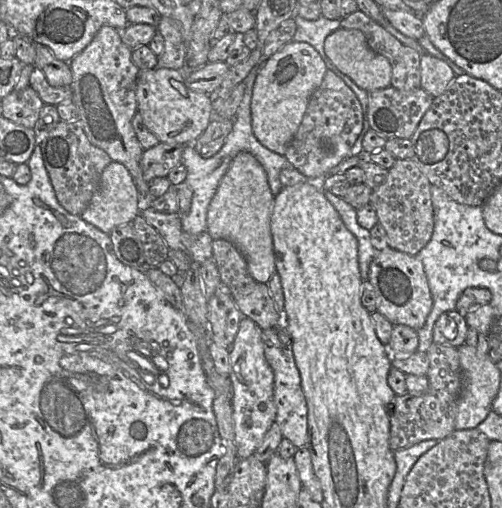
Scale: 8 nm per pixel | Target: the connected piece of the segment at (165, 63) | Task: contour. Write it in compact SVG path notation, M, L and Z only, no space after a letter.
M161 16L157 32L164 39L164 50L157 56L157 67L180 70L186 65L186 49L176 22Z

